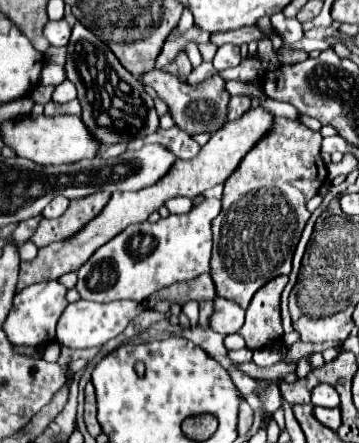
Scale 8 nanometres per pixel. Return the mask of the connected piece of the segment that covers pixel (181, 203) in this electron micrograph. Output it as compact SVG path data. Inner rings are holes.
M179 196L179 198L167 200L165 206L167 206L167 210L169 210L171 214L185 214L187 210L193 208L193 202L191 202L189 198L181 198L181 196Z

